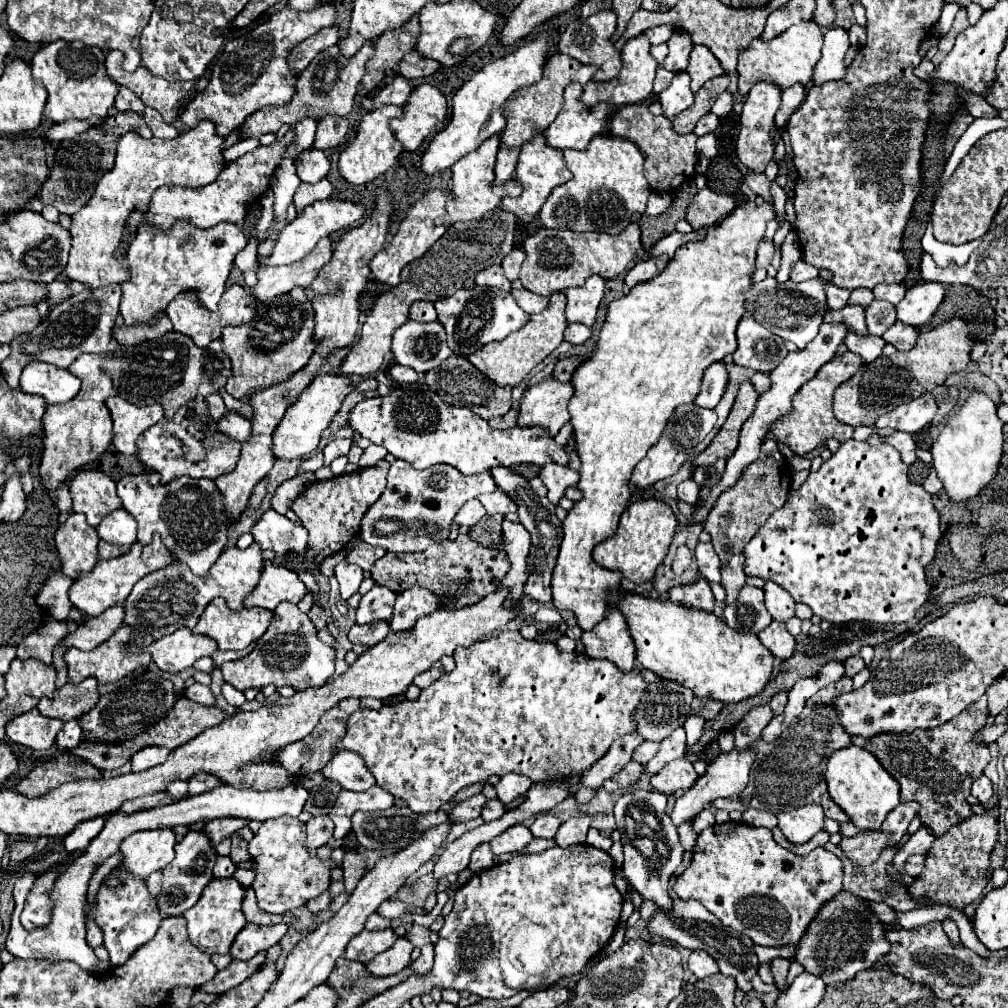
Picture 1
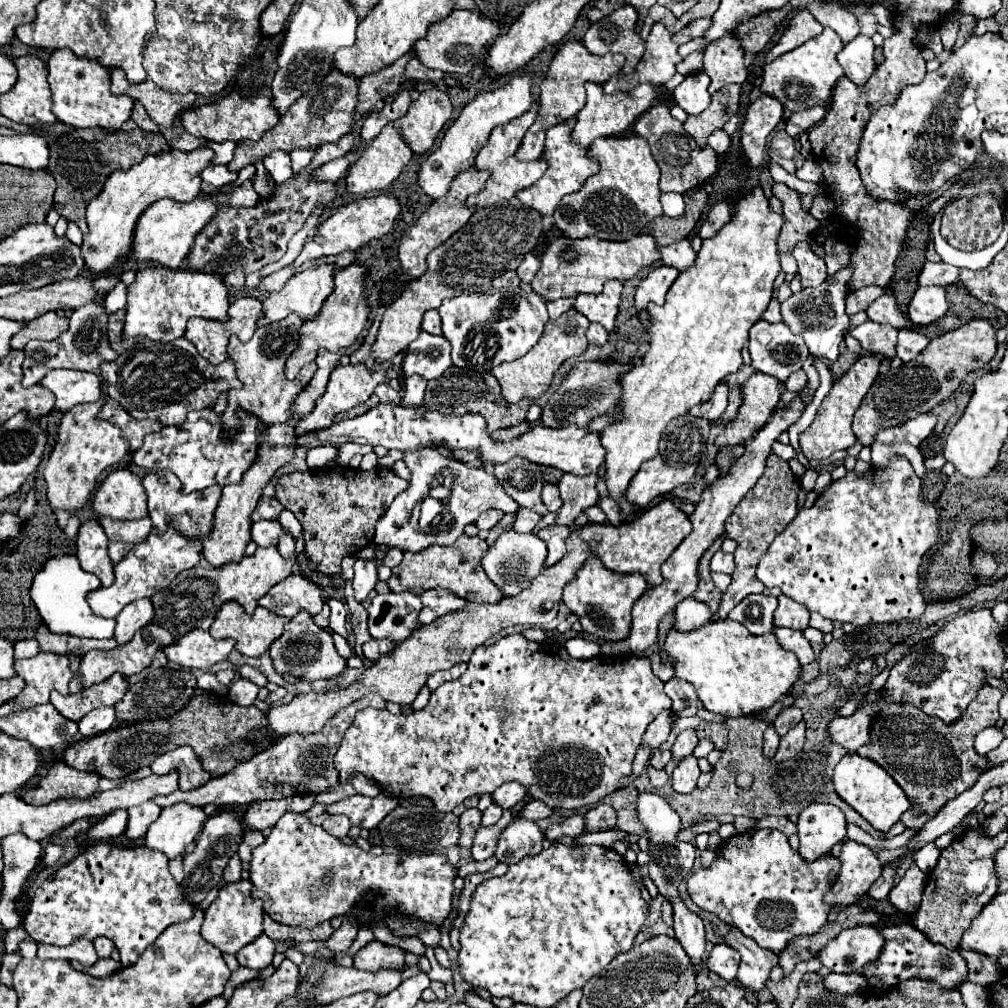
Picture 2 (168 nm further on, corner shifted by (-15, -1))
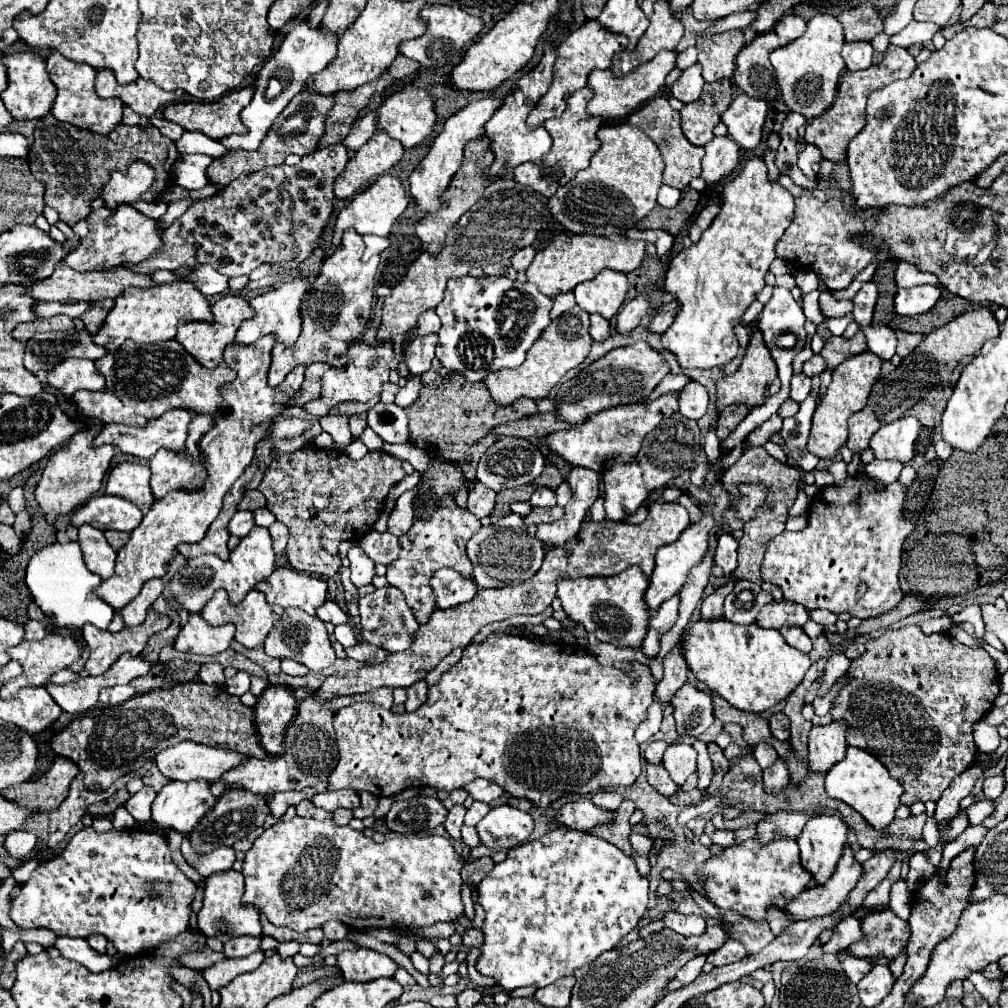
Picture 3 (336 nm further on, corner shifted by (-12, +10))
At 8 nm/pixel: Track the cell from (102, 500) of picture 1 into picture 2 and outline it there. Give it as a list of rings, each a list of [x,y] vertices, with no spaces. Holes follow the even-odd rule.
[[[129,469],[111,471],[95,491],[91,507],[97,517],[111,517],[119,521],[145,517],[147,495],[141,487],[141,479]]]

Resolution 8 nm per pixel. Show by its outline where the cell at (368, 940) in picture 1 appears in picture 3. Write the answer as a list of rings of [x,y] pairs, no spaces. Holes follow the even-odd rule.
[[[358,948],[354,952],[340,952],[338,968],[346,982],[372,982],[378,978],[392,978],[398,970],[398,964],[386,954],[370,948]]]

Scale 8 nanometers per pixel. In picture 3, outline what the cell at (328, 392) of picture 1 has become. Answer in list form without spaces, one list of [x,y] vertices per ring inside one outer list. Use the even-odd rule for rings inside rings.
[[[354,342],[348,348],[348,364],[344,368],[330,368],[322,376],[322,394],[318,400],[312,400],[304,406],[304,410],[312,416],[324,416],[330,408],[342,402],[368,402],[374,396],[380,396],[380,388],[384,382],[388,382],[390,362],[394,358],[392,342],[382,342],[378,346],[370,346],[364,342]]]

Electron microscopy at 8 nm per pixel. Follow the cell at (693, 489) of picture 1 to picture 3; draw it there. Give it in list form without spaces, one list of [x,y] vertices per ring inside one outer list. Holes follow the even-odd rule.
[[[710,428],[704,436],[704,450],[706,450],[708,460],[716,460],[720,456],[720,440],[718,440],[714,428]]]

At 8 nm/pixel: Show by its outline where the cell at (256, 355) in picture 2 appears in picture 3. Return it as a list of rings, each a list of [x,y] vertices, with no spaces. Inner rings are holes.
[[[264,336],[252,346],[232,346],[232,344],[226,346],[224,362],[232,370],[236,370],[236,380],[222,388],[224,400],[218,412],[214,414],[216,426],[210,432],[206,432],[198,442],[208,478],[204,480],[202,488],[196,492],[184,492],[184,490],[168,492],[168,496],[152,504],[150,512],[130,534],[130,540],[124,544],[124,548],[118,550],[114,574],[94,590],[94,594],[98,594],[98,598],[102,598],[108,606],[116,610],[124,608],[128,602],[134,600],[136,594],[140,594],[142,584],[146,584],[150,578],[162,578],[166,574],[170,562],[178,554],[176,552],[178,544],[196,542],[204,538],[204,532],[208,530],[208,526],[212,524],[212,520],[218,516],[222,508],[222,498],[226,496],[228,488],[252,464],[256,444],[268,434],[272,420],[278,414],[282,414],[288,400],[300,390],[304,382],[304,368],[294,368],[286,376],[282,386],[278,388],[268,386],[272,346],[274,346],[272,336]]]

